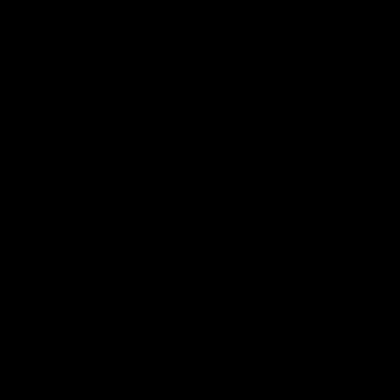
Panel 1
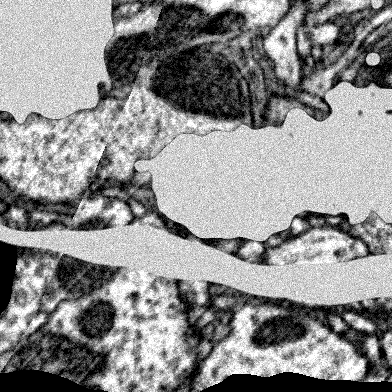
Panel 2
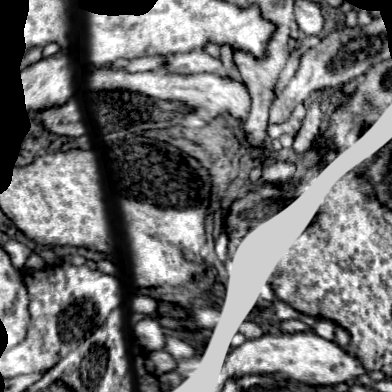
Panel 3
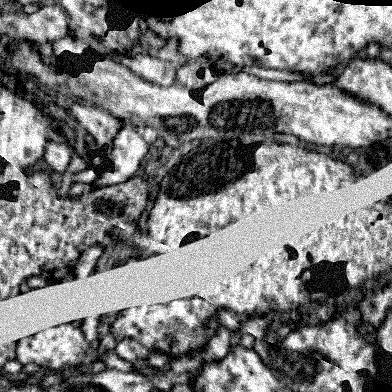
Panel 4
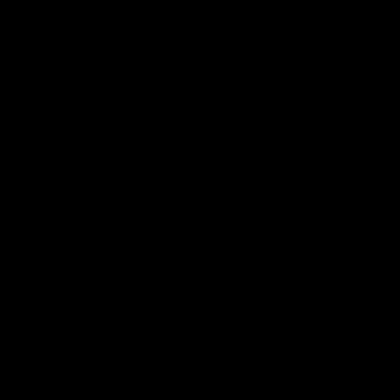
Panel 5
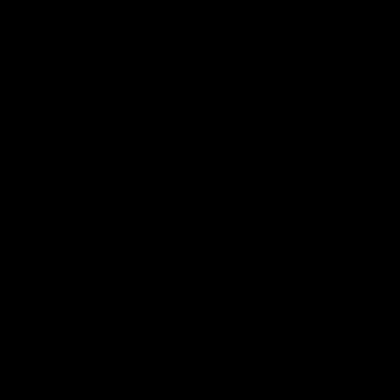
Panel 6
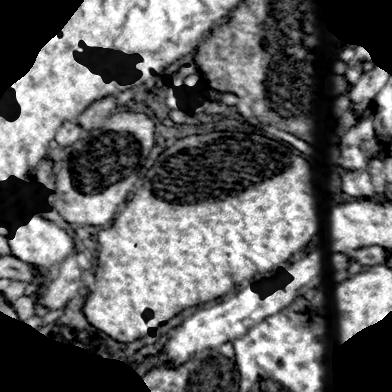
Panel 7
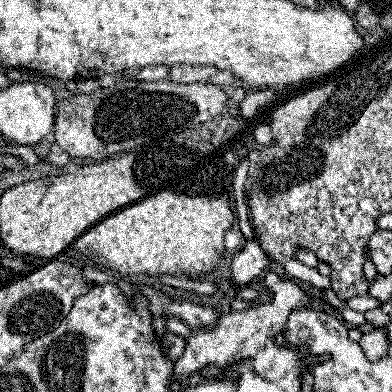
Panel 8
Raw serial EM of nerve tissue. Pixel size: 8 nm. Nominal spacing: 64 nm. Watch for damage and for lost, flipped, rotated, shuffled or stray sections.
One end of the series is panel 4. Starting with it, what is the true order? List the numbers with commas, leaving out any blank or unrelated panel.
4, 2, 3, 8, 7

